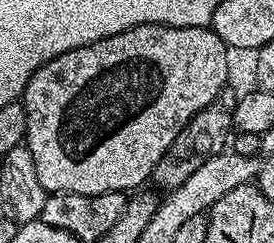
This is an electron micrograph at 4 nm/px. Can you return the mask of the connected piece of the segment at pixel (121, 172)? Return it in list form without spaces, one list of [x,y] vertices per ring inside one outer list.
[[[135,25],[132,29],[122,31],[118,35],[110,35],[106,39],[98,39],[89,45],[78,47],[74,51],[66,51],[66,55],[58,55],[43,65],[26,83],[22,94],[22,104],[26,111],[26,135],[24,144],[34,159],[34,171],[38,171],[38,183],[42,183],[45,194],[73,193],[74,195],[102,195],[103,193],[124,193],[141,188],[143,181],[151,178],[154,167],[162,155],[166,155],[166,147],[174,143],[178,131],[190,123],[198,111],[206,106],[226,88],[228,81],[228,56],[230,50],[216,32],[210,27],[174,27],[173,25]]]

